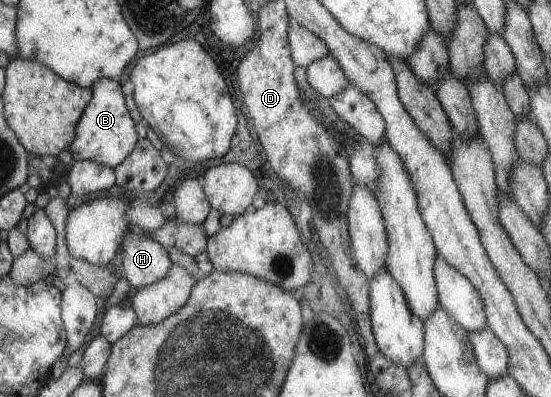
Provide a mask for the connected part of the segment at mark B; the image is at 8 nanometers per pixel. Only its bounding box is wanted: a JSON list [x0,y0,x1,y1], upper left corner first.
[69,78,139,169]

